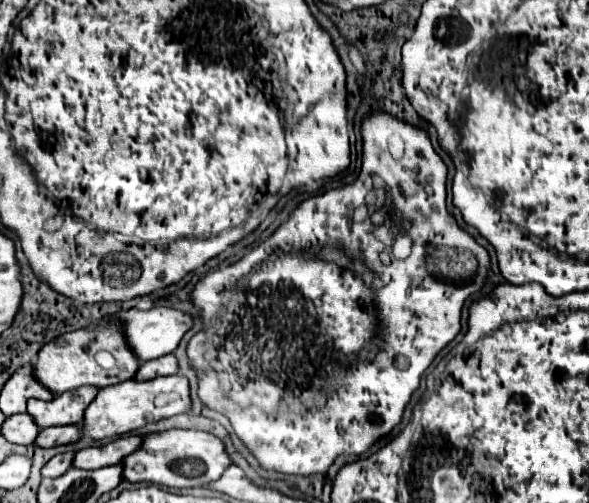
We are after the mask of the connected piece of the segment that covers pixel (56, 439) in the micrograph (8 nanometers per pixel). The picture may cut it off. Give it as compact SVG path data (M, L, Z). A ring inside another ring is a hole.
M48 427L46 431L40 431L38 437L34 439L34 447L46 449L46 447L58 447L58 445L68 445L78 441L78 427Z

